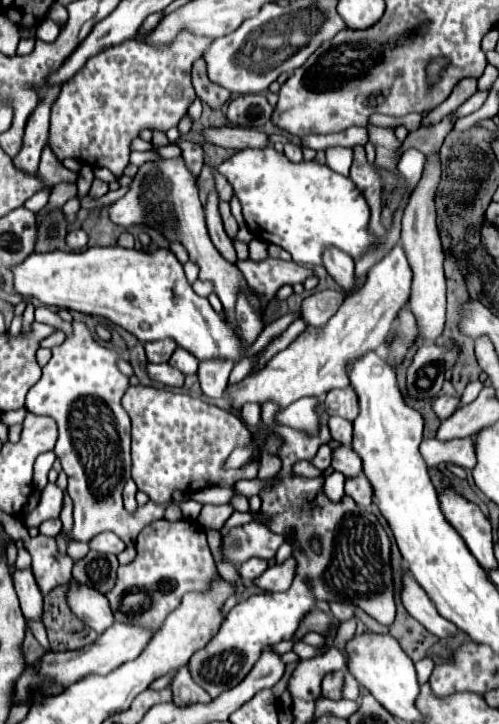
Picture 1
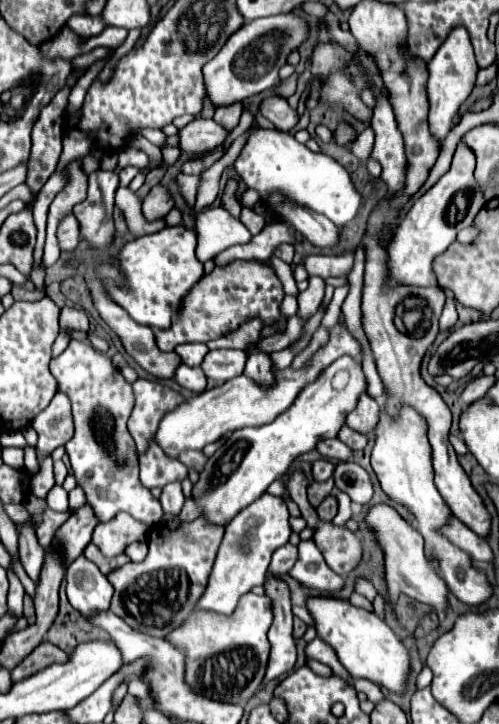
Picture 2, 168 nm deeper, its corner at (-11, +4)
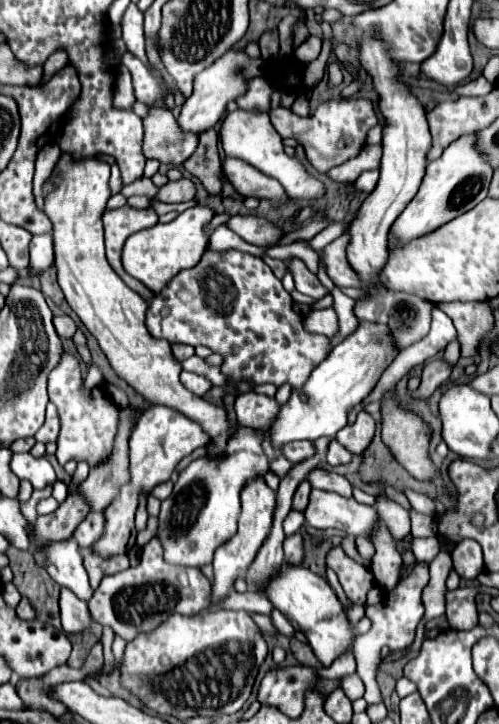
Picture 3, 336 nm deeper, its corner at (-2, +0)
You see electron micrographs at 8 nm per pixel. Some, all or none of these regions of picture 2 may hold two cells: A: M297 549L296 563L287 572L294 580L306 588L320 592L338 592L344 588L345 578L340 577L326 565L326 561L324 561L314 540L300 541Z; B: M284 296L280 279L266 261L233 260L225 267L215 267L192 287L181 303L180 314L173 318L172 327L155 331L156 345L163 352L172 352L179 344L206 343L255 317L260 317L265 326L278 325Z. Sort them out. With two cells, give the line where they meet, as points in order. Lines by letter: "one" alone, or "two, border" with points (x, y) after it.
A: one
B: one

